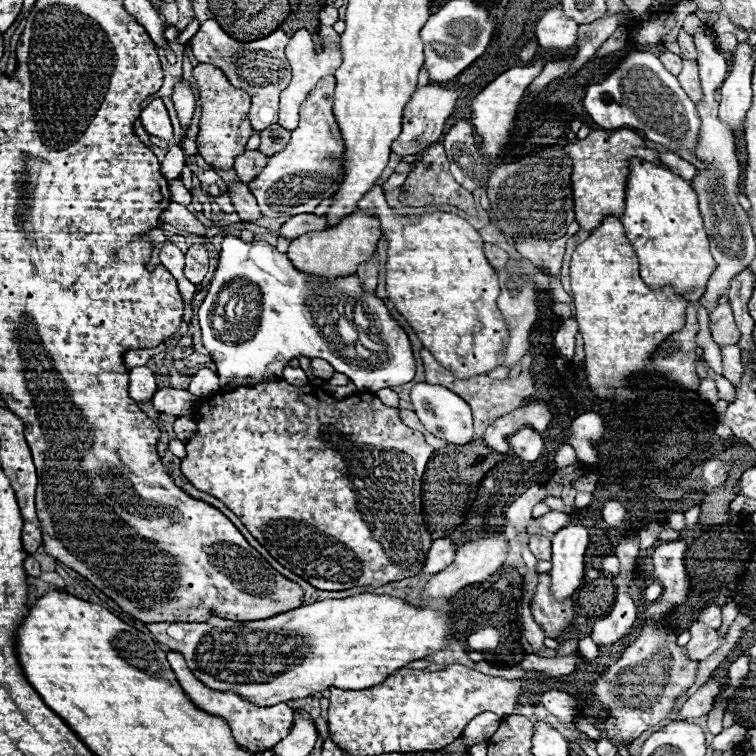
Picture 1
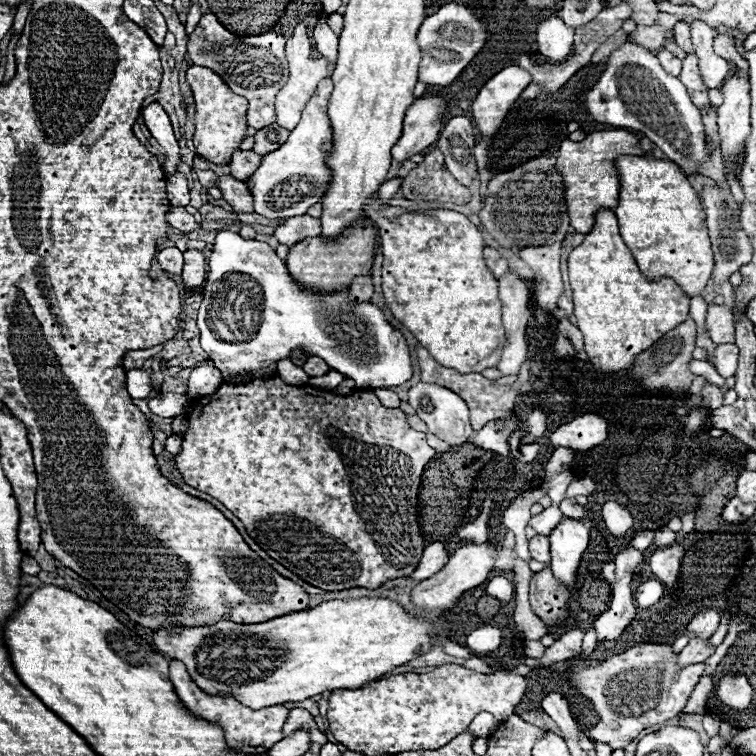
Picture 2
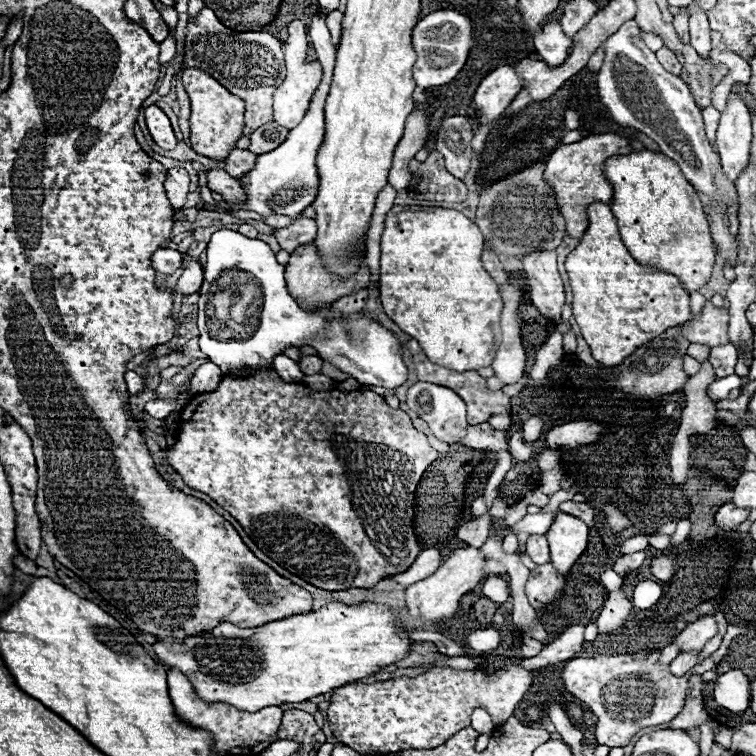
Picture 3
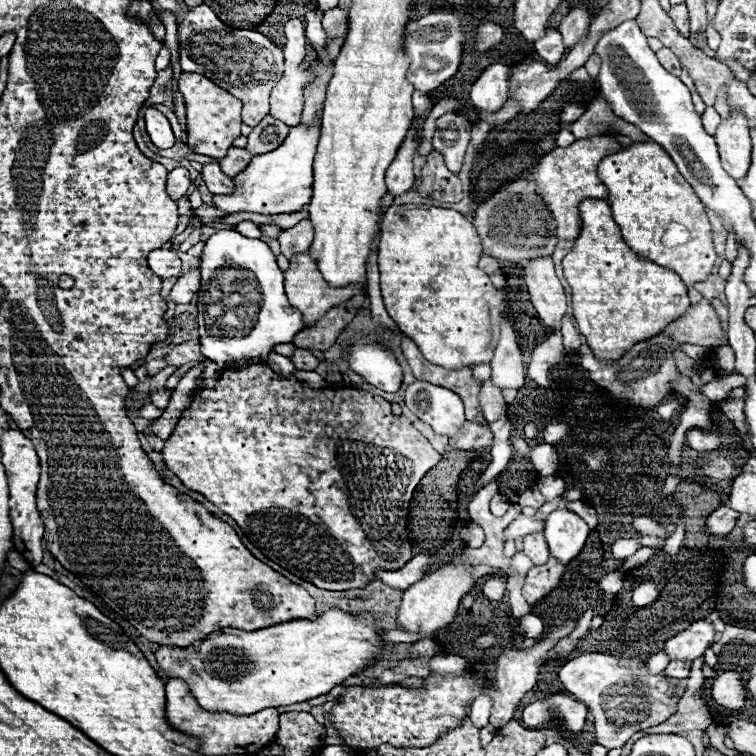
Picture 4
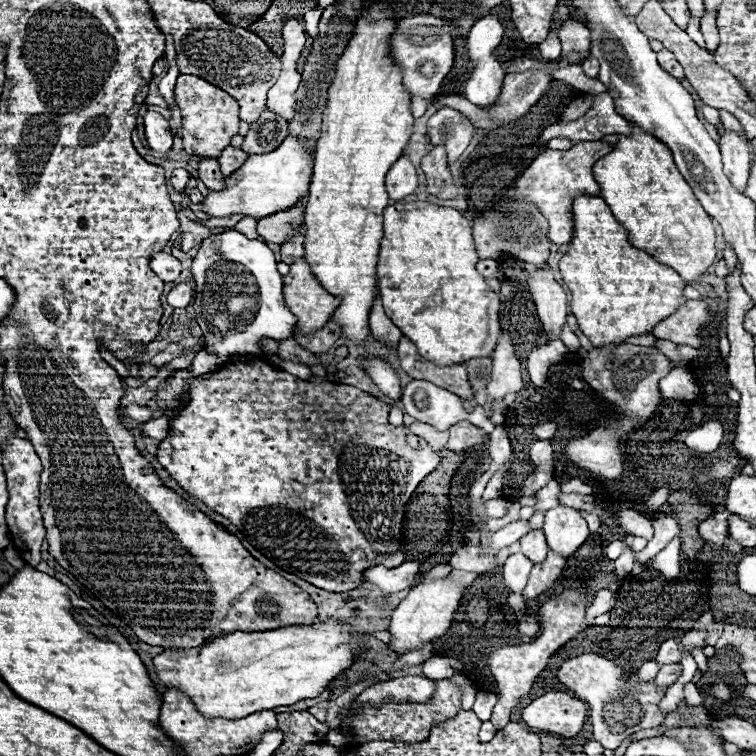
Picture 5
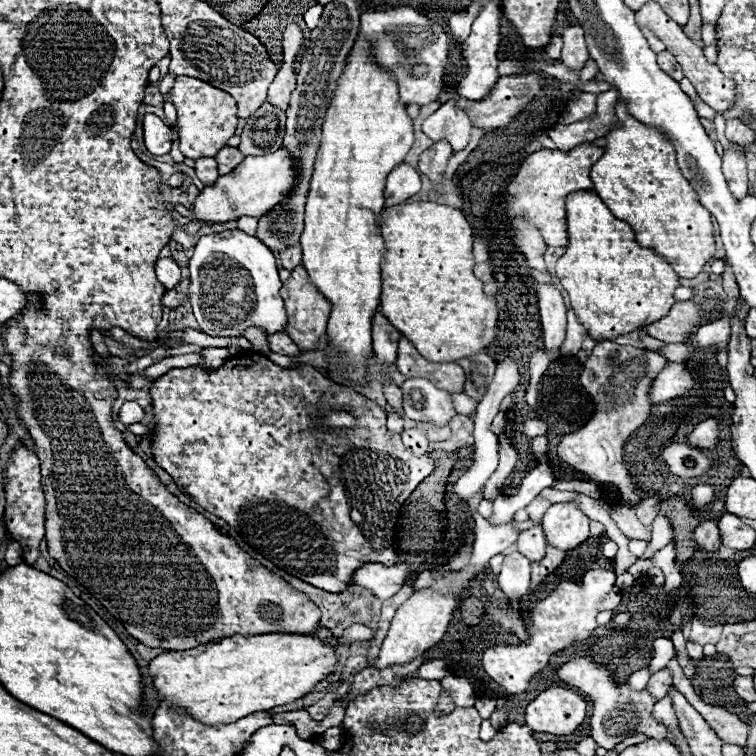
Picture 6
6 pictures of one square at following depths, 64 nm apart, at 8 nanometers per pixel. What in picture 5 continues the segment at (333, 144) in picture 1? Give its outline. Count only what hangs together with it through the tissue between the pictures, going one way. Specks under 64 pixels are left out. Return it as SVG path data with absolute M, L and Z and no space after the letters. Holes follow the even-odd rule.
M314 8L310 12L304 14L304 28L306 28L306 34L316 38L320 32L318 32L318 22L320 22L320 16L322 16L322 8ZM288 136L274 152L268 154L252 154L234 174L226 178L226 188L222 192L210 192L202 202L204 212L210 216L270 216L274 212L282 212L290 208L290 204L298 204L308 196L312 176L312 154L298 140L298 136ZM242 208L242 212L236 212Z

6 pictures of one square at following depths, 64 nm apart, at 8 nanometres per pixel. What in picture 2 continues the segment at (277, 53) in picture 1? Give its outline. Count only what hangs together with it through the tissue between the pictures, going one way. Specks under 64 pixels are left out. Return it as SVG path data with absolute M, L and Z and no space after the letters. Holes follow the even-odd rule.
M204 16L188 38L188 56L196 66L212 68L236 94L248 98L248 126L258 130L276 122L274 96L290 76L284 46L286 38L282 34L266 32L260 36L234 36L216 20L216 16Z

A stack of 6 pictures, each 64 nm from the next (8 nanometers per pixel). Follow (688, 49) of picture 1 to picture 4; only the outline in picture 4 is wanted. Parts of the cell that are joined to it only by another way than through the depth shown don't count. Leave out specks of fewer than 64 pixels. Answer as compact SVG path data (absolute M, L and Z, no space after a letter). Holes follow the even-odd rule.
M672 6L668 16L674 20L676 28L682 32L682 36L688 36L688 10L686 10L686 6Z

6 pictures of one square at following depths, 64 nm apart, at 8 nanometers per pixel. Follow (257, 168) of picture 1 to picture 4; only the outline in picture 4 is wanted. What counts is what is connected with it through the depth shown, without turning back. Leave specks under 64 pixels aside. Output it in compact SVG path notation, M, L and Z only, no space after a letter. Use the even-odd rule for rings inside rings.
M228 148L228 154L220 160L222 170L228 176L236 176L238 172L242 172L242 168L246 168L246 164L250 164L250 152L246 152L244 148Z

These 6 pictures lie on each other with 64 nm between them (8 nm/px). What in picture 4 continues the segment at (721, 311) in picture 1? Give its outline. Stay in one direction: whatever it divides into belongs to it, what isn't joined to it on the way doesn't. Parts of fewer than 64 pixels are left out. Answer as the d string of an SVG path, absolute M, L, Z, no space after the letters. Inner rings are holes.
M702 300L700 304L692 306L686 316L674 320L670 326L664 332L670 332L676 342L688 342L708 348L724 344L724 330L720 318L708 300Z

